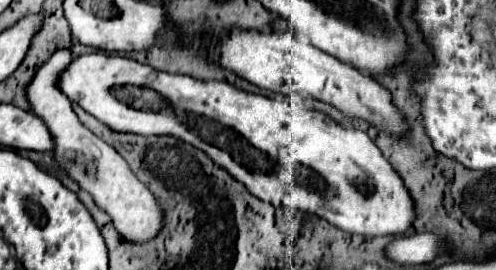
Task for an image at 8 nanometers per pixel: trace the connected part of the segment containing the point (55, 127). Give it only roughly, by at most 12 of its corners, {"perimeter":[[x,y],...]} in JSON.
{"perimeter":[[57,48],[25,88],[53,160],[123,240],[163,230],[163,206],[55,88]]}

